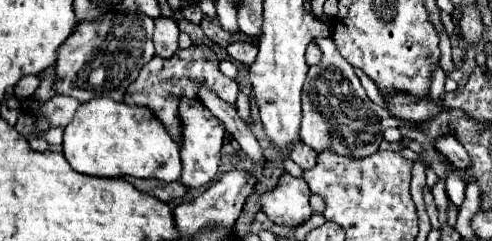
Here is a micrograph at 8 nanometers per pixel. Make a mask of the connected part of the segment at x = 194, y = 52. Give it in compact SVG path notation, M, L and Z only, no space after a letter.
M190 47L190 49L178 49L172 59L160 59L154 57L152 63L144 65L136 83L128 87L128 95L124 95L124 103L128 105L140 105L154 111L154 115L162 121L162 125L168 129L172 139L176 143L182 143L180 135L180 119L178 119L178 103L182 97L196 97L196 83L204 83L204 87L212 87L226 103L234 107L238 97L238 83L218 69L216 53L210 47Z

